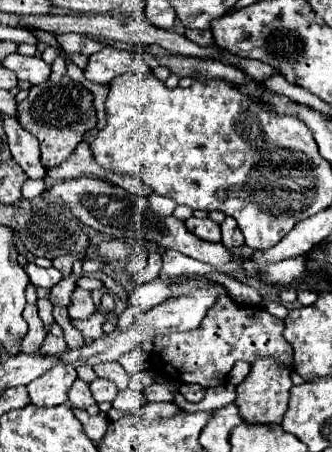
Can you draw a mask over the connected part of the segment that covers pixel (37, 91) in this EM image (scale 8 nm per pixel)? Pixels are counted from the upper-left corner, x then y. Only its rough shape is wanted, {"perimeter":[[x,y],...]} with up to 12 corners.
{"perimeter":[[63,69],[33,85],[17,121],[45,169],[97,125],[93,95]]}

